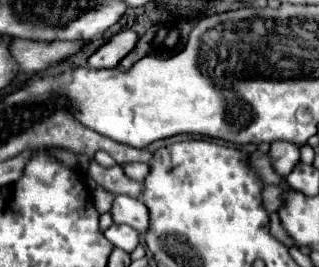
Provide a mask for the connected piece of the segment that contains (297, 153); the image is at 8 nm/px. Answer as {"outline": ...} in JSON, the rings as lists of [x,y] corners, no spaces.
{"outline":[[[287,140],[273,142],[269,154],[271,154],[275,170],[281,176],[287,176],[301,162],[301,146],[293,144],[293,142],[287,142]]]}

